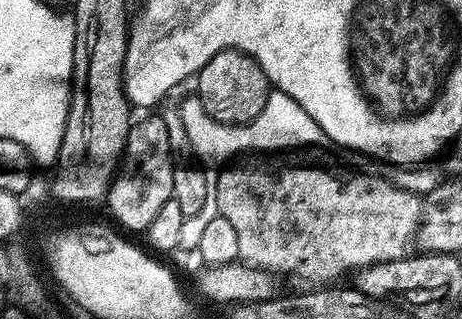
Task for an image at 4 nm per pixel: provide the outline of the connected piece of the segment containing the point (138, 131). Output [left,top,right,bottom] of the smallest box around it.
[106,117,175,233]

